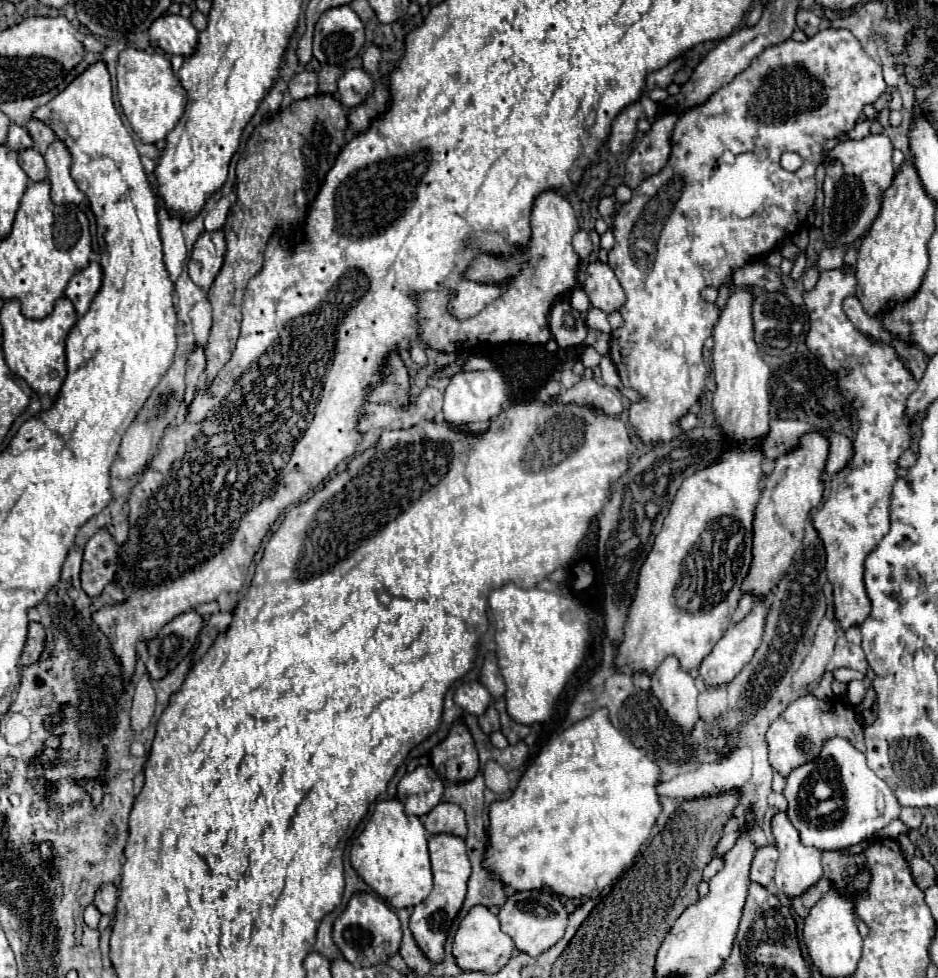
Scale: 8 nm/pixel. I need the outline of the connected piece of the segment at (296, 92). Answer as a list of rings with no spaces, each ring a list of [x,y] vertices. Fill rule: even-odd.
[[[302,71],[302,73],[294,75],[292,81],[288,83],[292,101],[300,101],[300,99],[316,95],[316,87],[318,87],[318,83],[316,83],[316,73],[314,71]]]

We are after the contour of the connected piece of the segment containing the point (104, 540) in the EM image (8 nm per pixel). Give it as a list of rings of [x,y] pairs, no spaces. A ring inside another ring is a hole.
[[[98,529],[94,537],[84,547],[82,561],[82,589],[88,597],[98,597],[110,579],[118,571],[118,553],[120,545],[108,533],[108,529]]]

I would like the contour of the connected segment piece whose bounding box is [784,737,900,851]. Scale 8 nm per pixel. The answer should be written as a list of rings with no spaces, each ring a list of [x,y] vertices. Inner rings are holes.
[[[830,737],[824,741],[822,749],[820,749],[820,755],[804,765],[798,765],[786,779],[786,789],[784,789],[784,797],[788,799],[788,817],[792,819],[794,827],[800,831],[800,839],[804,845],[812,845],[812,847],[820,847],[822,851],[838,851],[838,849],[844,849],[844,847],[850,847],[850,845],[856,845],[860,843],[864,837],[868,835],[874,835],[876,831],[880,831],[882,827],[886,827],[892,819],[898,819],[900,815],[900,805],[896,803],[896,797],[894,793],[890,791],[890,787],[880,781],[880,777],[876,777],[876,773],[866,765],[866,755],[862,751],[858,751],[848,739],[844,737]],[[818,781],[826,781],[826,783],[836,783],[836,789],[840,785],[840,797],[844,801],[844,807],[842,807],[842,817],[828,823],[828,825],[812,825],[810,819],[806,817],[808,815],[808,809],[810,807],[816,807],[818,801],[812,801],[812,791],[814,791],[814,785]]]

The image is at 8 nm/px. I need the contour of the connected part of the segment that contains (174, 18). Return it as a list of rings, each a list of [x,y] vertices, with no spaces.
[[[162,15],[148,29],[150,39],[168,55],[190,57],[198,47],[198,31],[180,15]]]

